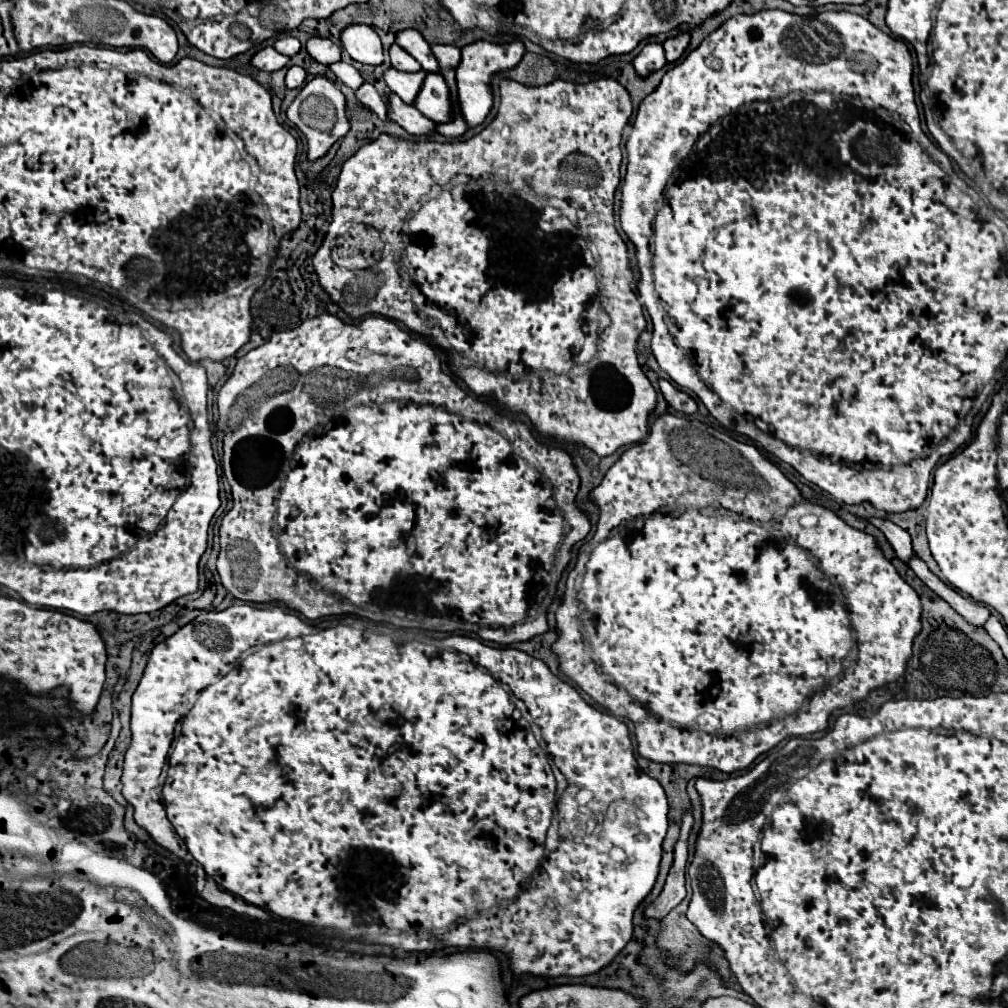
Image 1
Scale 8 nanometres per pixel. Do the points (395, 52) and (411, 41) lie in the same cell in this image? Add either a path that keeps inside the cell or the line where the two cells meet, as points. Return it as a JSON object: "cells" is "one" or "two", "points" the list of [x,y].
{"cells":"two","points":[[394,43],[397,43],[403,50],[406,50],[415,58],[422,66],[422,69]]}

